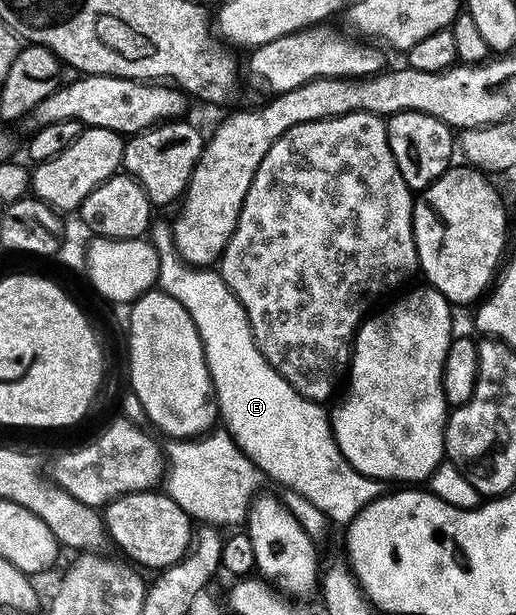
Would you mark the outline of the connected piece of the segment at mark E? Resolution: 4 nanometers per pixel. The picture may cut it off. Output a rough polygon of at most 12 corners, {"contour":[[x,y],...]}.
{"contour":[[160,253],[225,429],[269,481],[350,527],[383,483],[252,336],[221,273]]}

